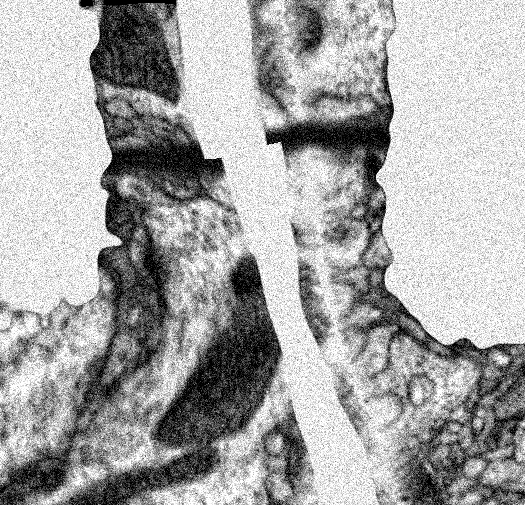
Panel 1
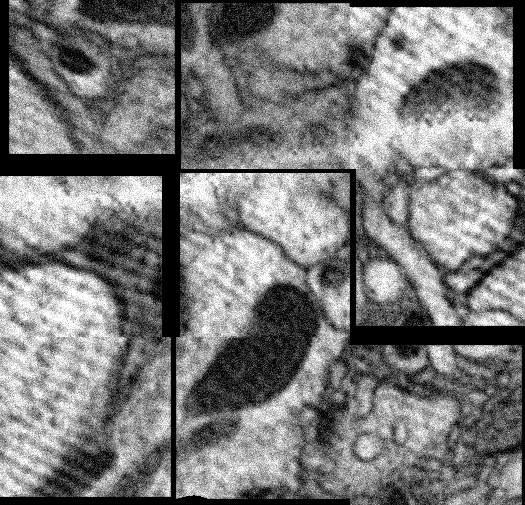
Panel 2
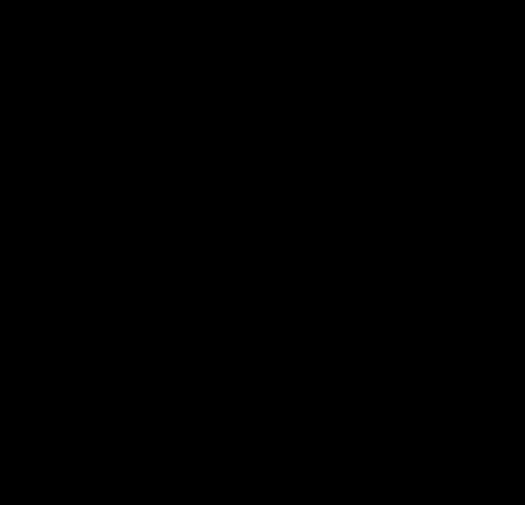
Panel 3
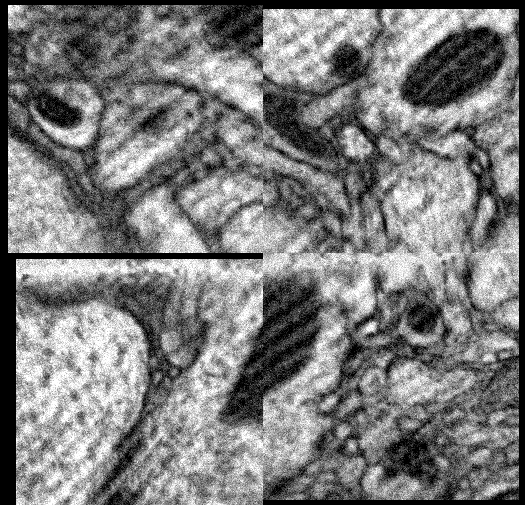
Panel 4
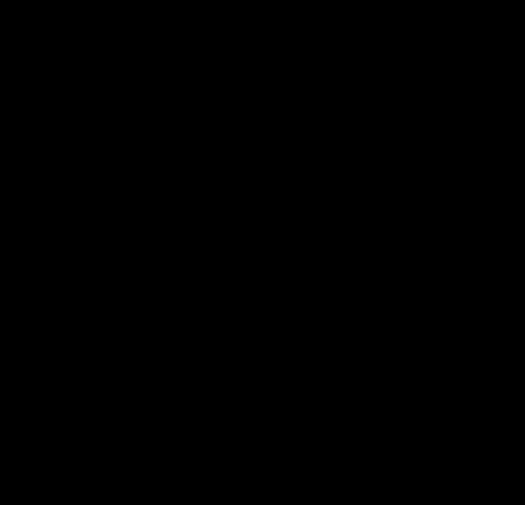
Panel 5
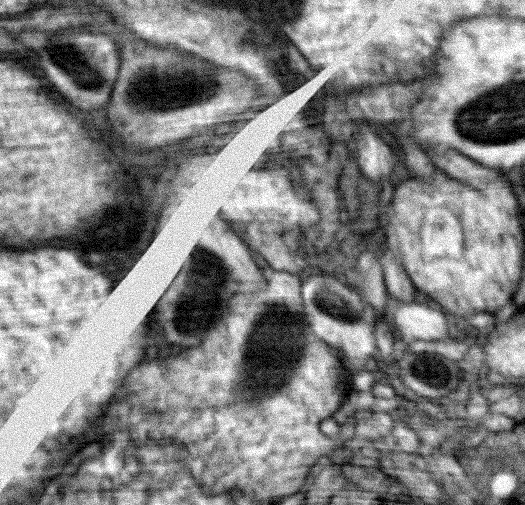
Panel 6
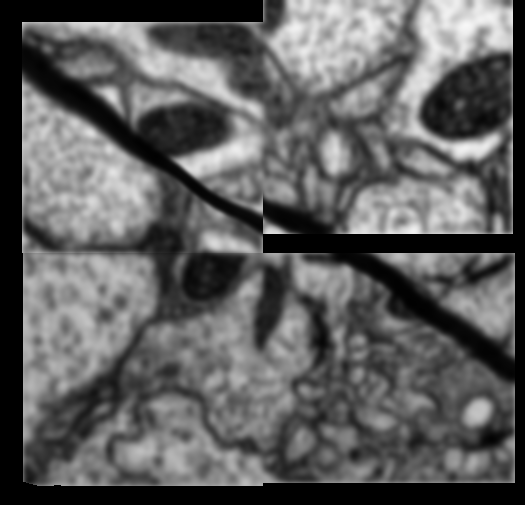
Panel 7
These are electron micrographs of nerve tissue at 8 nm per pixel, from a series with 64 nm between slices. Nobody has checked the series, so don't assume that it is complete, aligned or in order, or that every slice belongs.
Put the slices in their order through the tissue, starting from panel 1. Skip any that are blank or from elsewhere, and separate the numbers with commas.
1, 2, 4, 6, 7

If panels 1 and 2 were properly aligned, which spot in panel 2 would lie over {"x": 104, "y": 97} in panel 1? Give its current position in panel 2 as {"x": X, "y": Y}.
{"x": 109, "y": 38}

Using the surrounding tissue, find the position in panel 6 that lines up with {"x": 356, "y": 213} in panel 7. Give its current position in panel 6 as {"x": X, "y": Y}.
{"x": 395, "y": 216}

